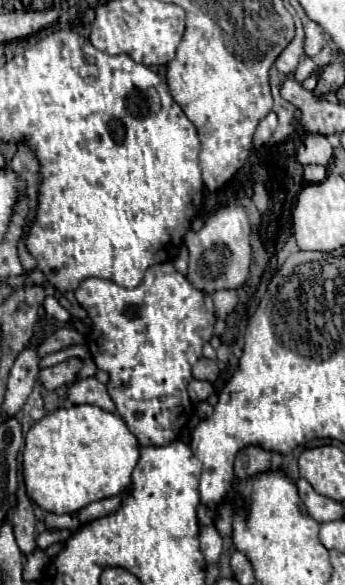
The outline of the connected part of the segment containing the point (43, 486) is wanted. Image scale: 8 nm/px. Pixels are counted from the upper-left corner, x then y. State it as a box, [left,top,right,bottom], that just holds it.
[23,405,139,515]

